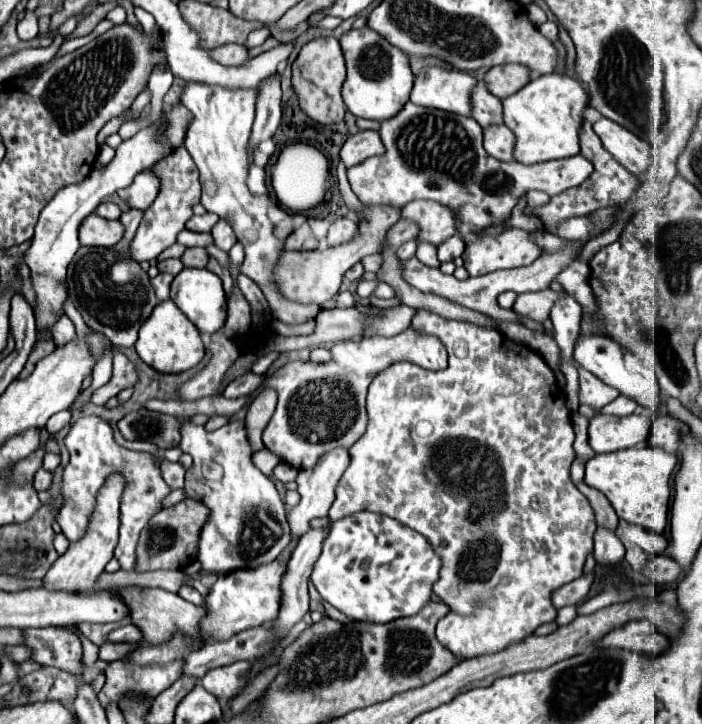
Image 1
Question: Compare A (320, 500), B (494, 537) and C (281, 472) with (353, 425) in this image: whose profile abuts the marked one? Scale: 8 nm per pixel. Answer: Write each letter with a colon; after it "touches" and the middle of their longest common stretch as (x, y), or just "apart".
A: touches (323, 455)
B: touches (403, 361)
C: touches (290, 464)

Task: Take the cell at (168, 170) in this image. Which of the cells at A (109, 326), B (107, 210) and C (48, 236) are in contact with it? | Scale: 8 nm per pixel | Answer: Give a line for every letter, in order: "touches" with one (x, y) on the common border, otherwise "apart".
A: touches (132, 240)
B: apart
C: touches (166, 155)

